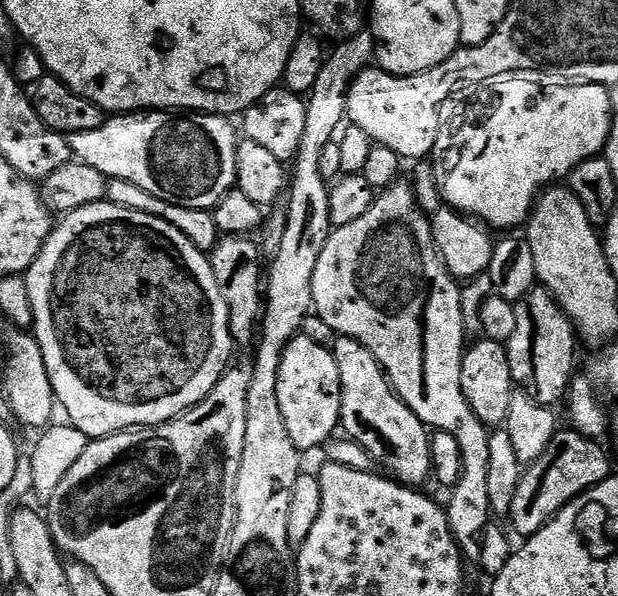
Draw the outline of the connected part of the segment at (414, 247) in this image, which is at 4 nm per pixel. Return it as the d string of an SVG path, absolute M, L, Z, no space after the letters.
M393 180L391 185L379 190L366 212L355 214L350 223L333 228L328 234L322 255L318 255L318 267L314 267L312 303L333 334L352 337L370 350L384 370L389 385L425 426L449 433L458 441L462 471L456 485L451 486L446 512L453 536L457 542L464 543L467 537L483 534L490 524L492 509L486 491L490 429L482 424L474 411L470 411L470 403L466 403L466 395L462 395L466 330L460 302L461 286L448 274L438 255L429 214L420 209L412 185L407 180L400 180Z

